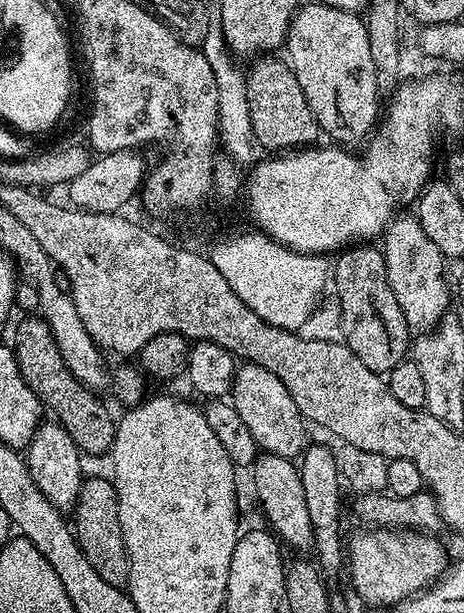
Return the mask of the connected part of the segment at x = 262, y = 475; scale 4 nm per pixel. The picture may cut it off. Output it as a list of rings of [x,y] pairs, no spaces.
[[[265,452],[259,453],[252,465],[254,472],[254,494],[266,513],[269,529],[287,547],[294,550],[309,551],[314,544],[312,519],[308,516],[308,507],[304,501],[304,484],[300,484],[301,469],[291,459]]]

